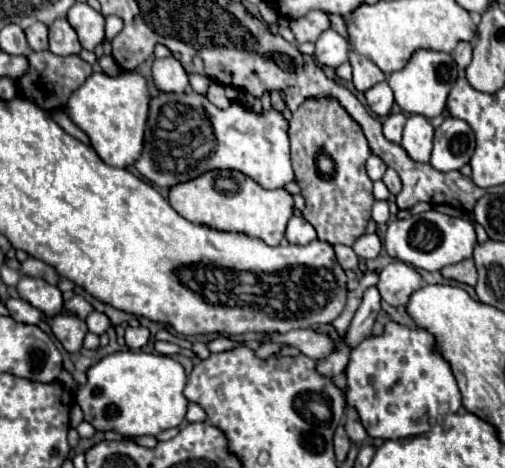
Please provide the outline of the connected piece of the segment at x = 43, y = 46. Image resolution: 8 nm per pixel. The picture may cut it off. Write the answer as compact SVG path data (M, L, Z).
M43 22L31 24L31 26L25 30L25 36L27 36L27 42L29 42L29 48L31 48L31 50L41 52L41 50L47 50L47 48L49 48L47 26L45 26Z

